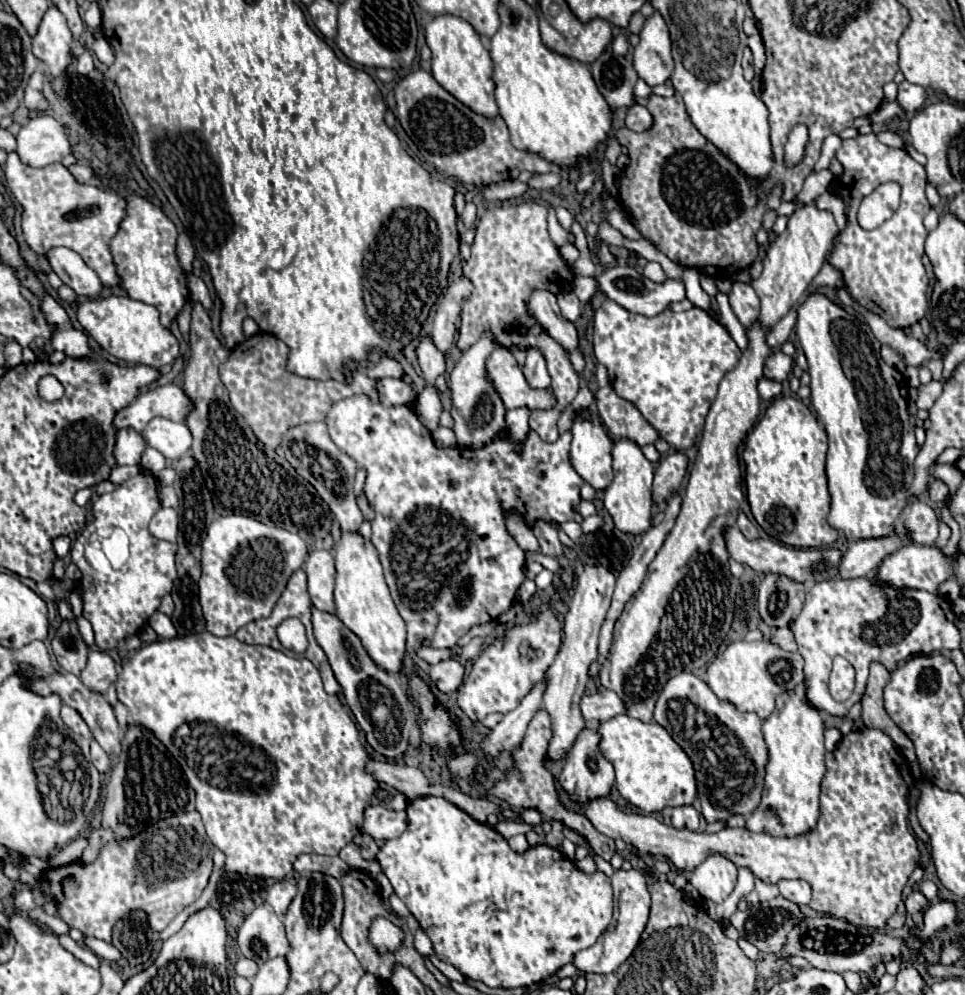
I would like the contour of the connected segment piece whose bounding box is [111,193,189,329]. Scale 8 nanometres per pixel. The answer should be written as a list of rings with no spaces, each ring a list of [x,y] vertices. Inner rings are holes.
[[[133,193],[127,195],[125,199],[127,199],[127,215],[121,221],[117,235],[111,239],[111,253],[117,275],[121,279],[121,287],[125,289],[127,297],[155,305],[161,313],[161,325],[169,329],[171,321],[177,317],[177,313],[189,299],[187,277],[175,253],[177,229],[157,205]]]

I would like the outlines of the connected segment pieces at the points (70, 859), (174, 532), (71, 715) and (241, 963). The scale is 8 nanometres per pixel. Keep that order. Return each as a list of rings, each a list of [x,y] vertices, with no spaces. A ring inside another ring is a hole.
[[[77,839],[77,841],[71,841],[67,847],[63,847],[61,851],[57,851],[51,859],[49,859],[49,865],[53,869],[57,867],[65,867],[65,865],[71,865],[71,863],[77,863],[81,859],[81,851],[85,849],[85,843],[83,839]]]
[[[161,507],[153,515],[149,527],[157,539],[175,543],[179,535],[179,514],[171,507]]]
[[[63,705],[63,707],[61,707],[61,719],[63,719],[63,723],[65,723],[71,731],[75,731],[75,733],[79,733],[79,735],[83,735],[83,737],[91,737],[85,721],[81,719],[81,715],[79,715],[75,709]]]
[[[241,957],[237,963],[235,963],[235,973],[241,975],[241,977],[247,977],[251,979],[255,973],[257,973],[257,963],[247,959],[247,957]]]

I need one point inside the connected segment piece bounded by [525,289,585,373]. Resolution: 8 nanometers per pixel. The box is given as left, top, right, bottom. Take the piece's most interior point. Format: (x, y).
(542, 305)

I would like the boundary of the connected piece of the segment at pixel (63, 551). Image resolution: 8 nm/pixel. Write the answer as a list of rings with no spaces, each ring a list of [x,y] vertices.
[[[57,537],[57,539],[53,539],[53,551],[55,551],[55,555],[57,557],[65,557],[67,553],[69,553],[69,547],[71,547],[71,539],[69,537]]]

